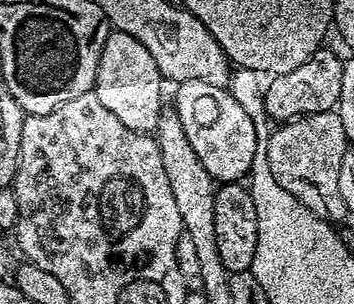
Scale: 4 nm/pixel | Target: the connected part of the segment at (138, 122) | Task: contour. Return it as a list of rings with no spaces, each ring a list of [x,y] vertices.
[[[111,31],[104,42],[104,50],[100,54],[100,62],[96,70],[96,78],[92,91],[98,95],[100,102],[111,114],[116,114],[128,130],[154,134],[158,131],[160,114],[164,107],[162,101],[162,84],[164,77],[160,66],[156,66],[156,58],[132,38],[132,34]]]

